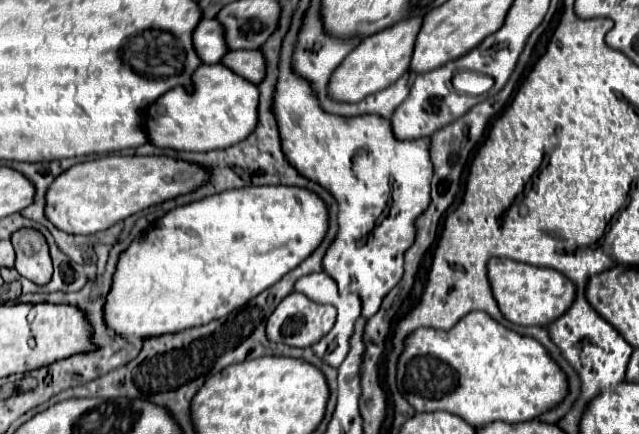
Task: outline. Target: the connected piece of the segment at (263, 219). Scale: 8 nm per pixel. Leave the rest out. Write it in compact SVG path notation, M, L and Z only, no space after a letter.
M267 185L229 189L191 205L177 207L121 253L113 275L113 287L105 303L105 321L121 339L145 339L205 325L211 319L219 319L245 305L249 299L277 283L285 273L301 265L321 245L327 229L329 209L325 201L301 187Z

